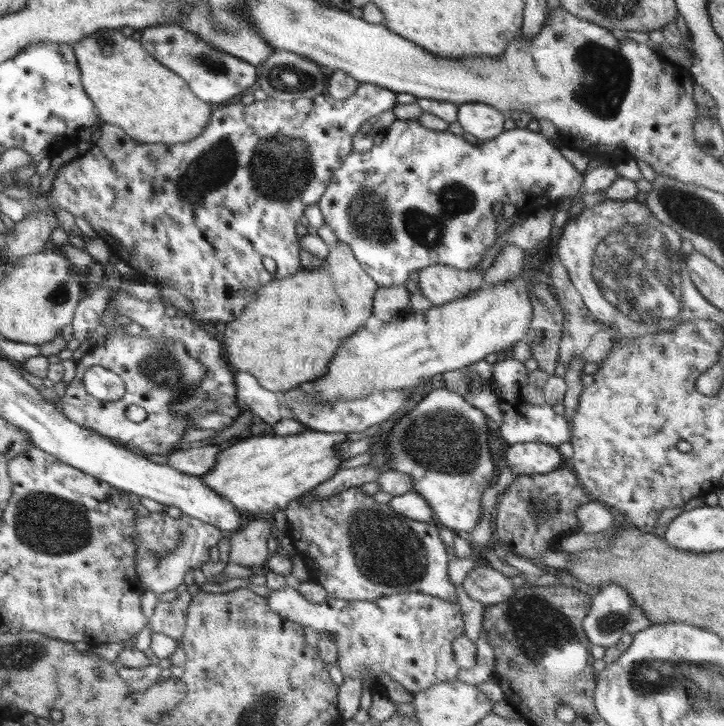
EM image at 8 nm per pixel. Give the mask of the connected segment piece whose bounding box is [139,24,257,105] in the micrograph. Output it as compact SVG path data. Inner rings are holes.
M152 25L142 29L141 46L160 64L178 74L187 84L192 93L203 102L219 105L227 102L234 95L251 90L257 81L255 67L248 61L212 49L209 44L201 42L188 30L178 25Z

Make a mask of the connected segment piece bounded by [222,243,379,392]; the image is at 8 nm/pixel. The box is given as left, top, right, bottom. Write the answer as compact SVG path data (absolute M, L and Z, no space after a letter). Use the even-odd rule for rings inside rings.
M339 243L336 248L334 247L329 250L329 254L324 259L322 268L314 270L301 268L296 274L292 274L292 276L288 276L288 278L278 278L272 280L272 282L268 282L268 284L264 284L264 286L256 292L254 300L244 308L244 312L238 316L239 318L236 318L235 322L226 324L224 339L222 341L222 347L224 347L224 351L226 351L226 360L235 371L249 372L252 376L256 377L258 384L260 384L262 388L271 390L272 392L284 392L312 382L312 380L316 380L316 378L320 378L320 376L326 374L326 368L328 368L330 360L336 356L340 344L342 344L348 336L356 334L356 332L361 330L361 327L365 326L366 321L372 314L372 300L374 300L374 294L376 294L378 288L378 283L374 282L374 279L370 277L367 272L364 272L364 268L360 262L356 260L352 248L346 243Z

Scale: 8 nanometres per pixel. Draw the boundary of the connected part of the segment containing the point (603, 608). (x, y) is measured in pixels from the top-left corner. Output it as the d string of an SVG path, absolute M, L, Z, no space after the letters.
M608 584L605 588L593 592L592 596L593 602L590 612L584 617L582 628L593 645L604 646L605 648L617 645L623 634L635 635L638 631L651 625L647 613L644 613L640 606L636 605L634 600L630 598L630 594L618 584Z

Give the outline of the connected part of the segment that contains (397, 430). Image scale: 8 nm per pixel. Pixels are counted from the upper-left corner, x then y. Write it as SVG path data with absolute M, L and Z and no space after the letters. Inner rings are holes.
M434 389L428 393L420 404L400 418L387 438L389 453L389 470L409 474L414 479L412 490L421 494L432 507L434 522L448 529L466 535L471 532L482 518L482 494L491 487L494 478L494 463L488 444L489 427L487 415L478 410L468 398L448 390Z

